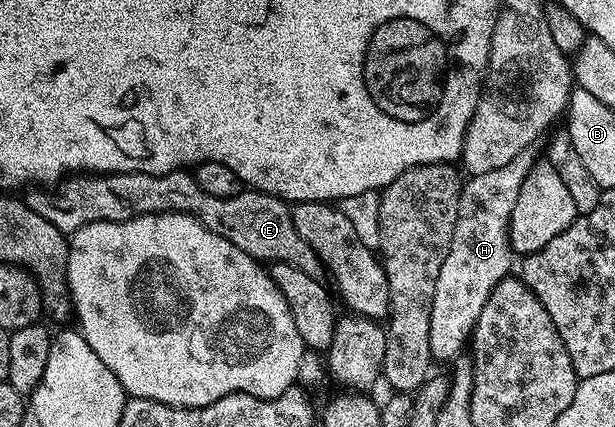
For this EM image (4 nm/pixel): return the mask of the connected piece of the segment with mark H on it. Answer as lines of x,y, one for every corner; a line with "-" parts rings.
534,149
522,150
505,164
505,168
470,175
462,183
453,244
449,256
445,256
445,264
441,264
441,276
437,276
429,316
429,352
436,363
450,363
464,353
475,333
481,308
485,300
489,300
489,292
493,292
500,280
512,273
509,224
513,204
517,204
517,192
521,192
525,176
529,176
535,167
535,153

